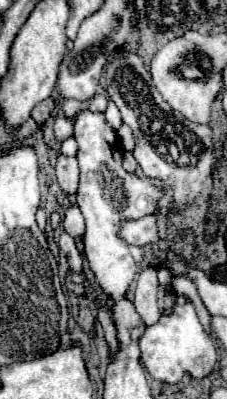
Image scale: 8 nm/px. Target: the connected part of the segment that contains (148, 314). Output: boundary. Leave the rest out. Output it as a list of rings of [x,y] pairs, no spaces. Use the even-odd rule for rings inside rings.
[[[144,268],[138,274],[136,282],[136,292],[134,292],[134,306],[138,314],[148,322],[148,326],[156,324],[160,318],[158,304],[156,304],[156,294],[158,294],[158,278],[154,268]]]

